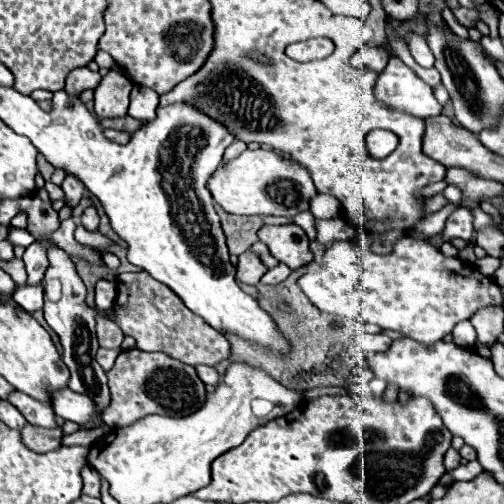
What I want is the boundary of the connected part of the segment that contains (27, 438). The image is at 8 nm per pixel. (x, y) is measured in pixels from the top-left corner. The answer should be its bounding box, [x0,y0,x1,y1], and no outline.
[20,423,62,453]

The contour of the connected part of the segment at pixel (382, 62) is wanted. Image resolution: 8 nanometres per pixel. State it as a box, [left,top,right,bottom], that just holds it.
[352,47,386,73]

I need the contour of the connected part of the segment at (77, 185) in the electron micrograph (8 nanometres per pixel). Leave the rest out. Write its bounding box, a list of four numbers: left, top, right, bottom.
[62,175,84,207]

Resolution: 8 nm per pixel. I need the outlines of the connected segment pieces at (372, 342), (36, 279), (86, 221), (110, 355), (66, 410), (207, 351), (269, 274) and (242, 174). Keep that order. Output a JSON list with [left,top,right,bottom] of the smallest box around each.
[[352,333,392,353],[24,241,48,285],[80,205,100,231],[98,349,118,371],[54,387,98,425],[104,271,230,365],[264,263,290,285],[208,149,318,215]]

